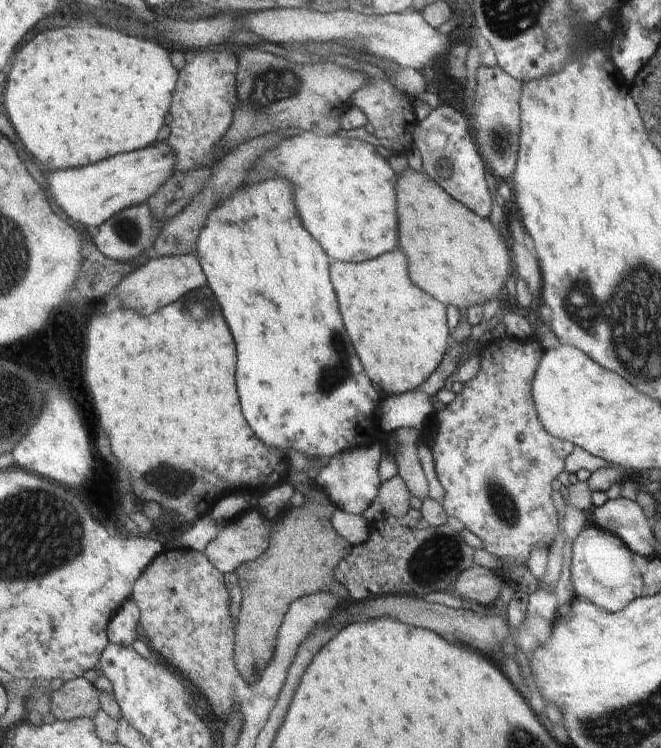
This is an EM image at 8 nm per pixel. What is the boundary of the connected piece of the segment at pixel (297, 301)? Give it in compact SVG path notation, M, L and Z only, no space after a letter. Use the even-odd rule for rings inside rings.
M282 177L254 185L243 184L235 195L224 200L210 212L207 226L201 231L197 246L196 256L206 272L208 286L219 298L219 302L223 306L223 314L227 318L227 324L231 324L231 332L233 332L237 348L239 348L238 391L240 400L243 400L244 415L255 434L267 445L284 450L285 454L291 452L291 450L297 450L297 452L303 453L310 459L332 459L334 456L351 449L386 442L391 435L385 433L378 420L380 404L385 396L375 386L370 376L367 376L366 368L363 366L352 340L349 340L346 324L340 311L338 293L335 292L330 277L330 266L336 260L331 258L330 254L327 254L322 244L319 244L314 236L311 236L311 233L302 223L297 205L294 203L294 185Z

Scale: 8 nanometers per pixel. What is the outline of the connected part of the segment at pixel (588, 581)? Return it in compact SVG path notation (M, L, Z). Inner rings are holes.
M591 524L572 544L571 581L576 597L591 601L612 613L643 597L645 581L633 558L634 552L617 535Z

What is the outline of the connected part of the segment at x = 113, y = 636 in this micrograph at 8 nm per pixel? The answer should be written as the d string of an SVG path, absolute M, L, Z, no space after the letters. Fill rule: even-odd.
M134 599L127 601L110 622L110 642L131 647L135 640L142 638L140 616L141 609Z

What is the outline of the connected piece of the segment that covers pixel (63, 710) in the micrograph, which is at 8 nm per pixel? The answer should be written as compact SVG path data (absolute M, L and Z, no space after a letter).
M84 677L64 682L63 686L52 691L52 709L57 721L93 719L101 710L97 701L99 690L97 683L91 683Z

